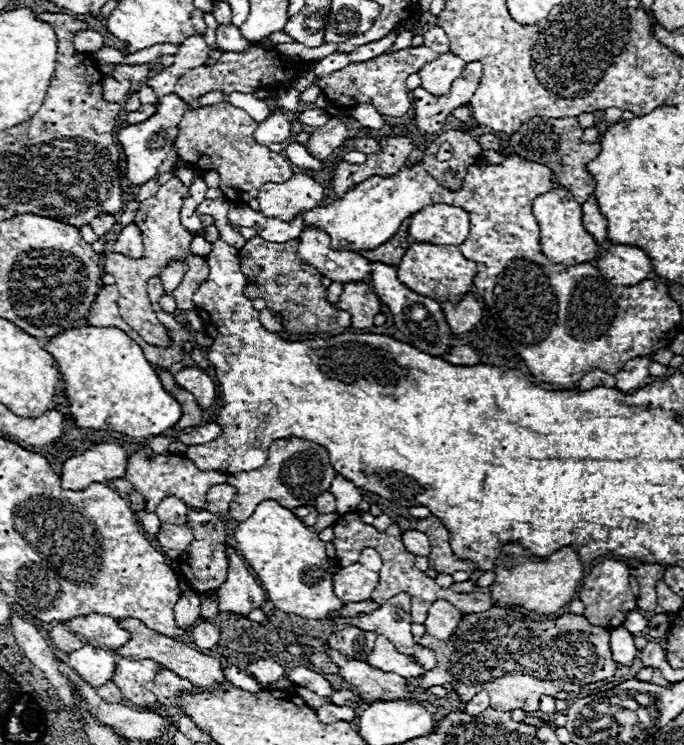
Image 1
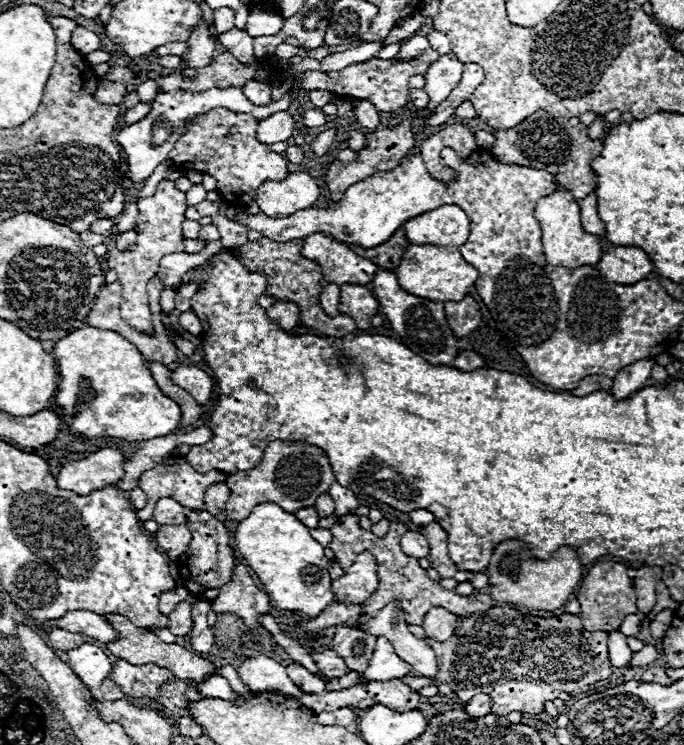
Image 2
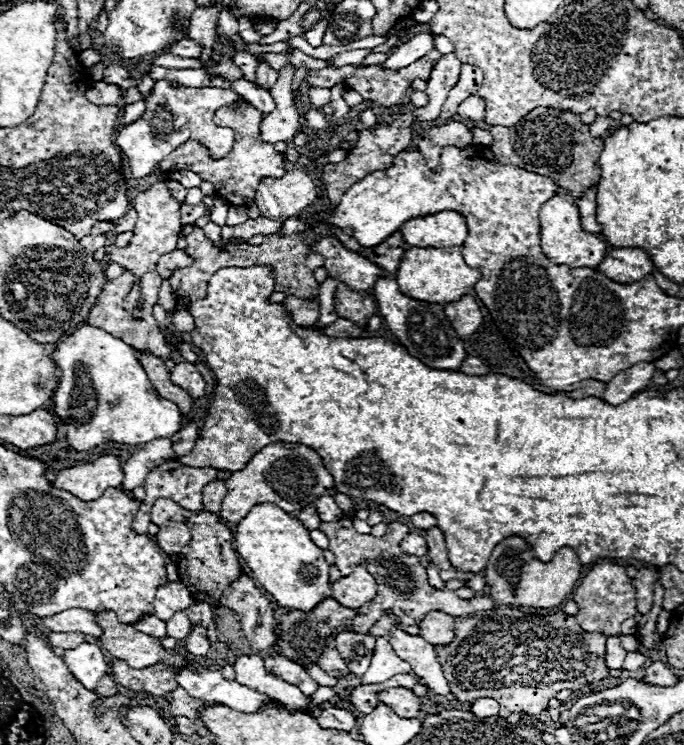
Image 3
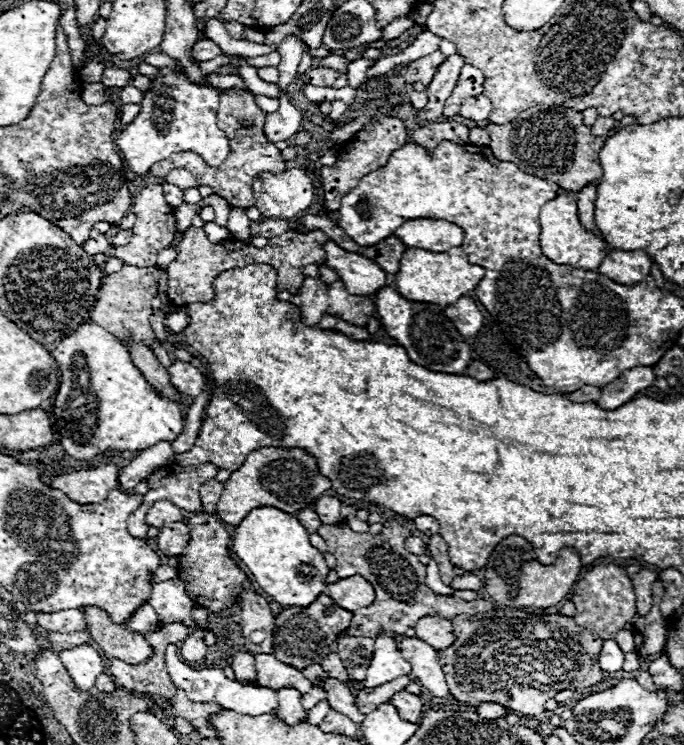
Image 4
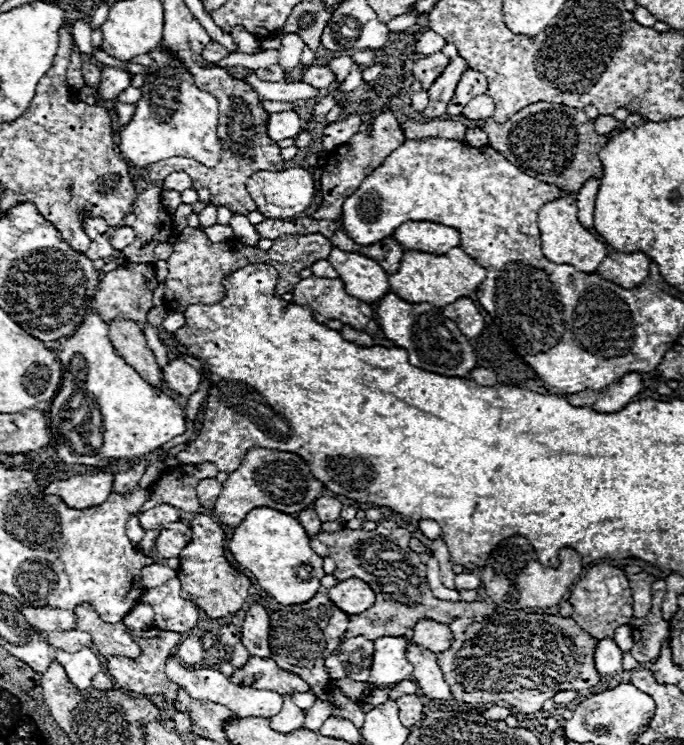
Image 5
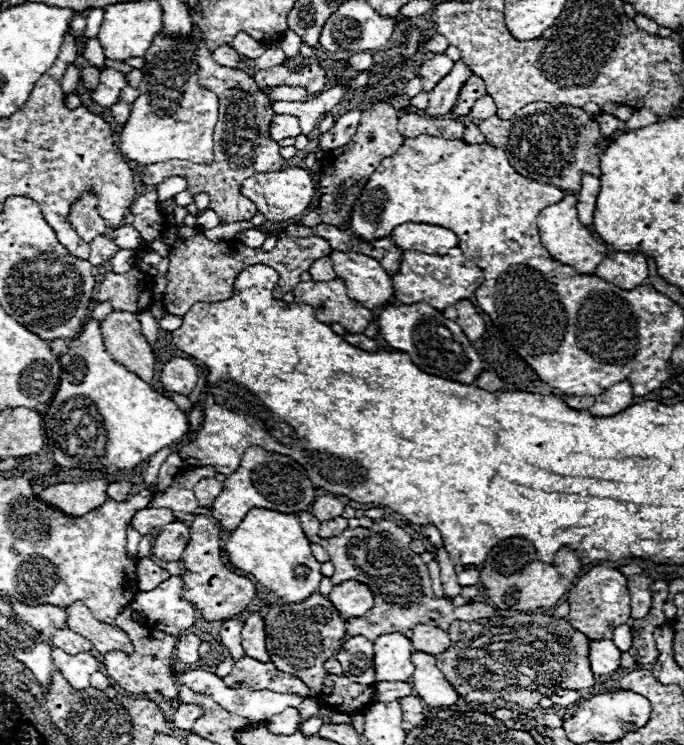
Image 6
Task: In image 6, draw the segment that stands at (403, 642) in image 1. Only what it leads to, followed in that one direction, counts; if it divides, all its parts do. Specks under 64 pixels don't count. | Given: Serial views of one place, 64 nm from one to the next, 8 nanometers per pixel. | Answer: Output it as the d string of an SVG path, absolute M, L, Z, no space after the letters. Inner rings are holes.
M412 652L412 662L416 666L416 672L412 676L412 688L428 706L442 708L452 706L460 700L452 684L444 680L444 674L436 666L436 658L432 654Z

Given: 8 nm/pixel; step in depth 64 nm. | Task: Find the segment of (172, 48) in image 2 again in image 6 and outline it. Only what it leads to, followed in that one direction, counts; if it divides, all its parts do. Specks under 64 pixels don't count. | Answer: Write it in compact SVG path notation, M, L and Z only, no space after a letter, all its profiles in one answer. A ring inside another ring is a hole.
M220 46L218 50L212 52L212 58L214 58L218 64L230 66L230 68L244 68L244 66L246 66L244 62L240 62L240 54L238 54L234 48L230 48L230 46Z

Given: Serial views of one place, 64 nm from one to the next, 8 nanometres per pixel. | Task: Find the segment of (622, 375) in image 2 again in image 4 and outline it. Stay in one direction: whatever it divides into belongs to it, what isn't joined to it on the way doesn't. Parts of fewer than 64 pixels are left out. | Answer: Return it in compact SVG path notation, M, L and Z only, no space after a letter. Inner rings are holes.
M636 366L636 368L628 370L628 372L624 372L624 374L620 374L606 388L602 388L598 406L604 408L604 410L616 410L622 404L626 404L628 400L632 400L638 392L652 386L654 380L656 380L656 374L654 374L652 368Z

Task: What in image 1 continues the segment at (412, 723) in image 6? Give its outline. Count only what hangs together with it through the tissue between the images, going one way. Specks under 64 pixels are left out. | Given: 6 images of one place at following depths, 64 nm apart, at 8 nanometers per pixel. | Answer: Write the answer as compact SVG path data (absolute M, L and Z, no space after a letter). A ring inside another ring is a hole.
M326 646L326 652L340 666L340 676L352 688L364 692L372 700L412 702L412 692L410 692L410 686L404 678L394 676L392 672L372 670L366 662L352 660L352 658L340 654L340 652L334 652L330 646Z

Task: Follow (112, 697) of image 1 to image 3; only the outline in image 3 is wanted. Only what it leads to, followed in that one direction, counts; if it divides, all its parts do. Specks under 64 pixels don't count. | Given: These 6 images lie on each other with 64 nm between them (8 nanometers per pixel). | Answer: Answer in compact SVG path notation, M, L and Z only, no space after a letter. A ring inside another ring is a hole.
M104 676L104 680L100 680L100 682L98 682L96 692L98 692L98 694L102 694L102 696L114 696L114 694L118 692L118 684L114 682L114 678L112 678L112 676Z

